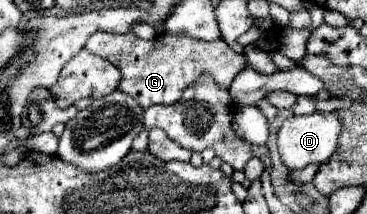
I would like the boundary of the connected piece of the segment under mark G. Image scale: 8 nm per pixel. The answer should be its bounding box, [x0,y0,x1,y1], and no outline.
[86,32,244,110]

